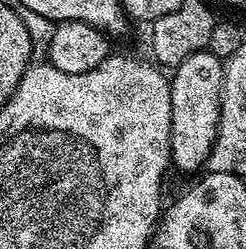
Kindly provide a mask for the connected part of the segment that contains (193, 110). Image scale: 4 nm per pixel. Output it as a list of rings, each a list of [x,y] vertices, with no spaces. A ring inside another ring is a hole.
[[[209,49],[195,52],[187,56],[183,64],[172,67],[169,78],[171,92],[169,160],[174,171],[177,169],[185,174],[196,175],[208,163],[211,148],[217,139],[221,119],[221,89],[224,83],[225,62]]]

